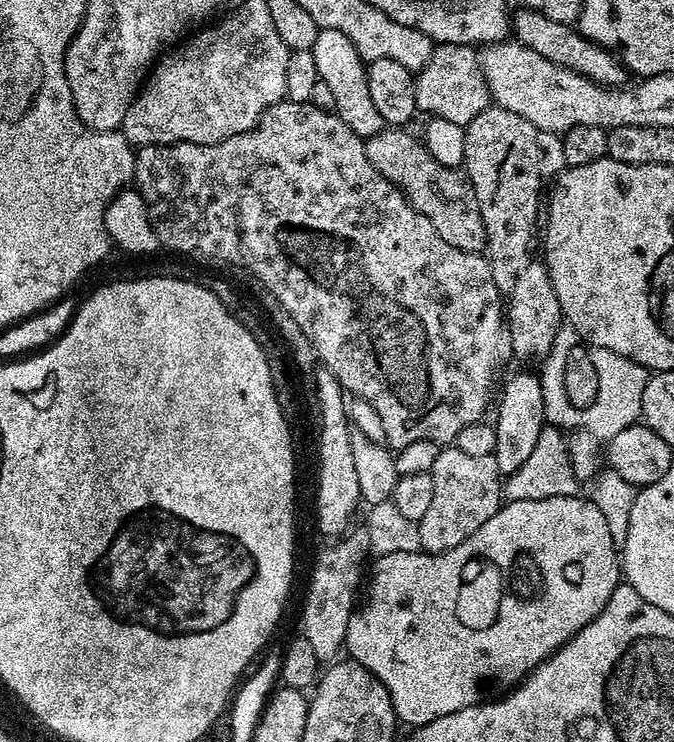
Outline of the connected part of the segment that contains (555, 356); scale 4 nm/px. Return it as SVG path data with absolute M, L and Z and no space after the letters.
M561 326L554 338L554 346L549 350L538 368L540 385L542 386L542 402L544 403L544 419L552 426L579 426L594 434L602 442L609 442L616 434L626 430L634 422L640 420L640 407L642 406L642 390L646 386L650 372L649 369L635 364L627 356L615 356L605 348L592 348L592 361L594 370L598 370L598 394L588 408L575 408L564 398L564 356L572 348L577 347L578 337L571 326Z

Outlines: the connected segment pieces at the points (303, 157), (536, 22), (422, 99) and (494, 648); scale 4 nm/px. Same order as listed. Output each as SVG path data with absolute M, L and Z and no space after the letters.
M285 98L279 104L270 106L265 110L261 114L259 122L250 130L246 130L242 134L234 134L222 142L214 142L213 144L145 144L137 147L135 149L136 175L134 177L134 188L135 191L140 193L140 197L144 199L144 205L156 235L156 243L161 249L169 248L172 252L197 252L198 255L209 256L212 260L225 260L228 264L237 264L238 267L245 268L284 307L285 314L296 323L297 330L308 339L309 346L316 351L317 358L322 362L320 363L322 368L329 371L338 380L349 397L365 400L370 402L370 406L374 406L374 414L379 415L382 426L386 429L384 444L389 449L395 450L402 446L410 446L410 442L422 442L423 440L429 440L441 446L448 446L455 441L457 434L465 426L470 426L470 422L485 419L486 413L484 411L487 408L489 411L490 400L488 404L488 395L492 392L492 371L495 370L496 359L500 356L500 340L502 344L502 337L506 332L506 304L502 299L502 293L498 290L498 286L494 286L494 274L490 274L490 262L487 255L458 250L454 246L450 246L450 242L444 241L438 235L438 230L434 230L434 226L430 223L430 218L426 218L426 214L418 214L418 210L414 210L414 206L410 206L410 202L400 193L399 188L390 182L386 182L386 178L382 178L382 174L378 174L378 170L374 170L374 166L370 166L370 158L366 158L364 153L364 141L365 137L354 134L354 130L350 130L350 126L346 126L346 122L342 122L342 118L337 116L335 111L327 112L318 106L314 106L311 102L299 104Z
M523 6L517 8L517 12L515 9L510 20L516 43L534 50L534 54L542 54L542 58L550 58L550 62L554 62L558 66L569 68L572 72L590 78L595 84L603 84L605 88L621 87L627 81L624 79L629 79L628 69L607 48L580 35L573 25L554 22L550 18L538 14L533 8Z
M436 44L430 60L415 73L414 79L417 109L421 113L429 112L427 115L437 120L467 126L492 104L477 49L467 44Z
M585 498L581 504L539 504L536 500L508 500L496 513L493 514L486 522L482 522L482 526L478 526L478 530L474 530L474 534L470 534L470 538L466 538L466 542L462 542L462 546L454 546L454 550L446 550L445 552L399 552L398 554L386 554L385 556L376 556L374 563L370 568L370 580L372 576L372 585L368 588L368 601L353 615L351 622L348 623L346 630L346 652L356 663L366 666L366 670L370 670L370 674L374 674L374 678L378 678L378 682L382 686L386 686L386 690L390 694L390 702L394 706L394 714L397 721L401 725L419 726L421 724L429 724L434 722L434 718L442 718L446 714L454 714L458 710L466 710L466 706L477 703L478 698L484 698L491 688L504 688L500 690L511 690L524 679L528 673L533 672L541 662L547 660L553 652L561 648L567 640L574 638L574 634L578 634L578 630L586 627L599 612L604 609L606 602L610 602L610 598L614 594L616 587L622 582L622 560L618 555L618 550L614 546L614 538L610 538L610 526L606 526L606 518L602 518L602 510L598 510L598 506L594 506L591 498Z

